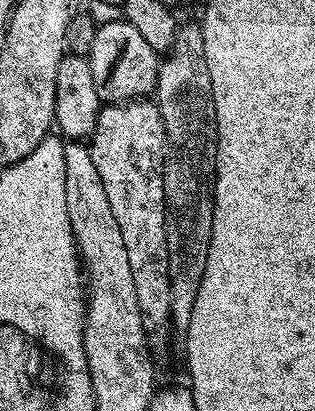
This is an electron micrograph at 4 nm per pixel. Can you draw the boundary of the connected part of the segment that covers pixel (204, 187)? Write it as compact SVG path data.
M198 23L178 29L170 53L162 57L155 83L154 99L165 126L167 146L163 161L163 189L167 199L167 261L171 279L171 322L176 329L186 330L193 314L193 302L197 302L197 290L201 290L201 278L205 278L205 262L209 258L209 246L213 234L213 210L215 209L215 167L217 166L217 114L213 106L213 82L209 78L209 66L203 57L203 30Z

